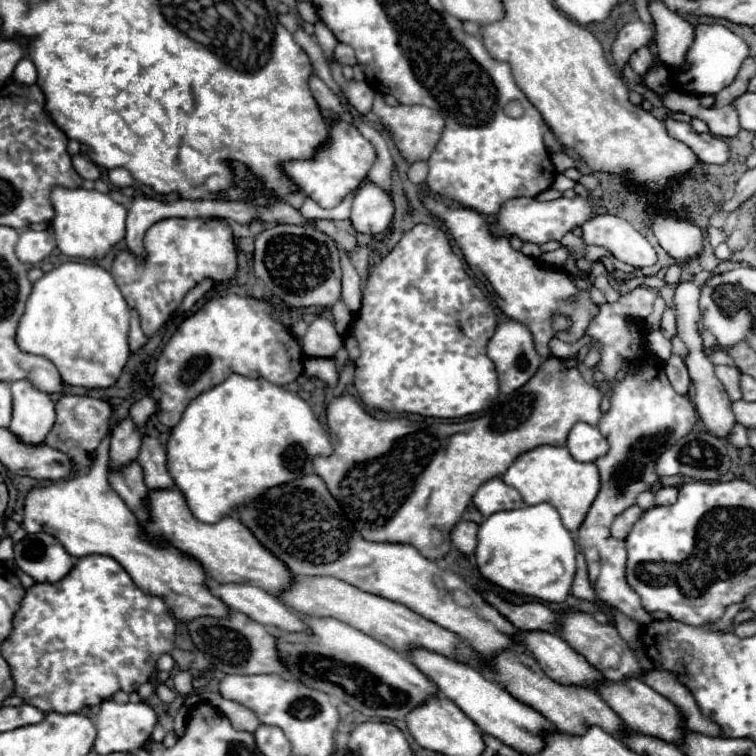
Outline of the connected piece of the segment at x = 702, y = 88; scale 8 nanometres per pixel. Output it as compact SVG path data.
M699 23L695 25L695 39L685 53L687 67L669 67L669 81L675 91L687 93L687 95L717 95L723 87L731 85L735 79L743 59L749 57L747 43L737 37L733 31L729 31L725 25L719 23Z

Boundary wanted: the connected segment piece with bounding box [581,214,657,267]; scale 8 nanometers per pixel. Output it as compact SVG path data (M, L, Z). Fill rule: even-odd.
M608 214L602 219L591 219L581 231L585 245L605 247L615 259L627 265L647 267L657 261L653 245L621 217Z

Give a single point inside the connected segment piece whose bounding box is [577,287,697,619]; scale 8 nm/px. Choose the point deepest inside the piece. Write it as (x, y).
(647, 415)

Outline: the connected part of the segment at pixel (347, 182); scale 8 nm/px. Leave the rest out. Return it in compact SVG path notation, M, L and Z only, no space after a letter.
M325 117L327 123L327 131L329 137L327 141L317 147L315 155L311 159L305 161L287 161L281 163L279 169L291 179L291 183L295 183L297 187L301 185L301 191L305 195L309 195L317 205L331 209L337 207L341 203L341 199L345 199L345 195L349 191L353 191L357 187L357 183L361 183L367 175L367 171L371 169L371 165L375 163L375 147L359 133L359 129L343 119L333 121L329 117Z

